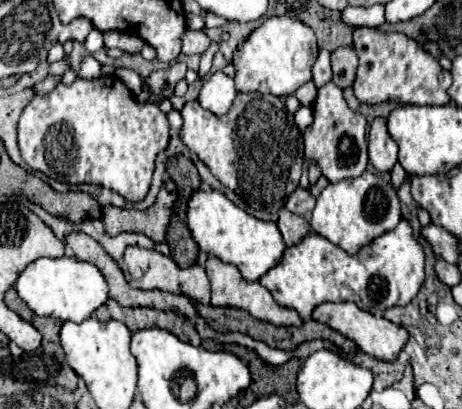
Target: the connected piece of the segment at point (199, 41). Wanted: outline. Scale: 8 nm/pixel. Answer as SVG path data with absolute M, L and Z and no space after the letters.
M188 29L184 35L184 45L182 45L182 53L184 55L194 55L194 53L204 53L210 45L210 39L206 37L204 31L192 31Z

